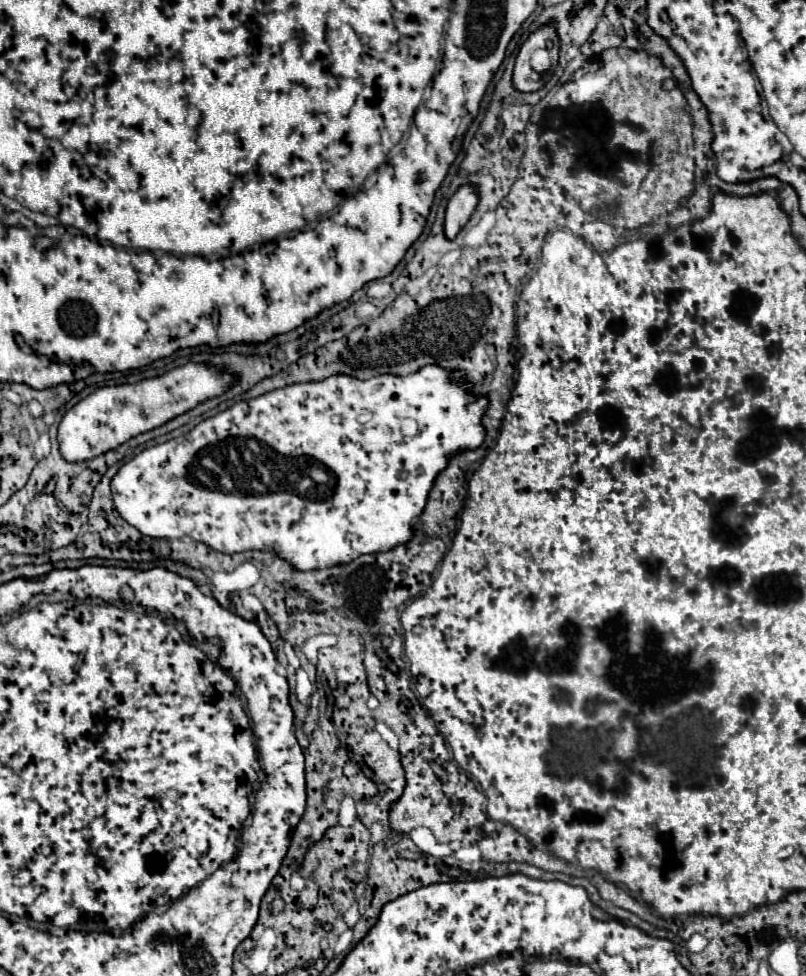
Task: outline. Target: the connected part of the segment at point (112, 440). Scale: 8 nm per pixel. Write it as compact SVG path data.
M187 363L161 377L143 379L139 383L127 383L117 387L101 387L89 397L71 407L59 423L59 445L65 461L87 461L99 457L121 443L151 431L169 419L193 409L205 399L217 397L233 383L233 377L199 363Z

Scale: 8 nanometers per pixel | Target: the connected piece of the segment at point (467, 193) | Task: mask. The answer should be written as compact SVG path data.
M463 185L459 187L459 191L451 197L449 205L447 205L447 211L445 211L445 237L447 239L455 239L457 233L467 225L473 209L477 205L477 193L475 193L475 187L471 185Z

